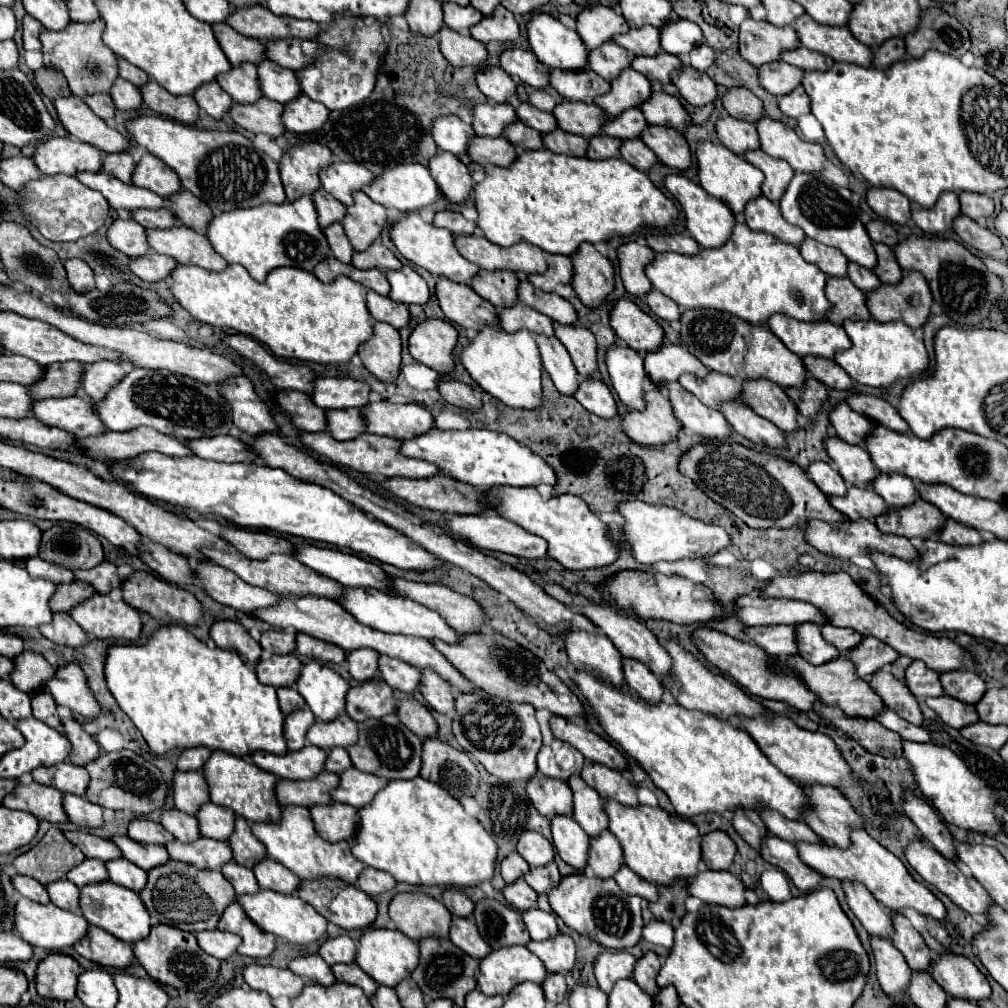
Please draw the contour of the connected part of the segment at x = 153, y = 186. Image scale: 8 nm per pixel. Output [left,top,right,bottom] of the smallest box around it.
[133,153,181,199]

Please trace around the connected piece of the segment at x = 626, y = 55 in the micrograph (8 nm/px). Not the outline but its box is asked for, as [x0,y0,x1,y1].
[589,41,631,83]

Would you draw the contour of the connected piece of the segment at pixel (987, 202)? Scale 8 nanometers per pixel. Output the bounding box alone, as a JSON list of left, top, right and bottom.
[959,193,995,221]

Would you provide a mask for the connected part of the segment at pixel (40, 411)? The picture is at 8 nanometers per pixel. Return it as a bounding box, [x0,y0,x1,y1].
[31,397,105,437]

